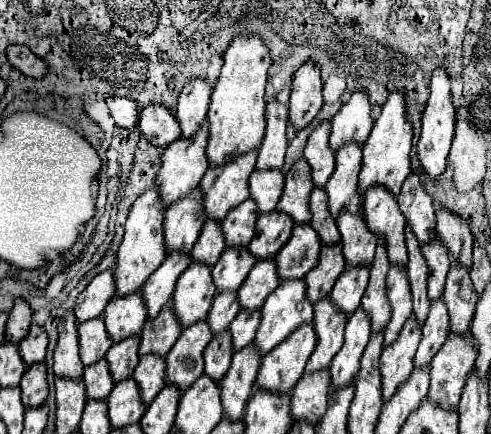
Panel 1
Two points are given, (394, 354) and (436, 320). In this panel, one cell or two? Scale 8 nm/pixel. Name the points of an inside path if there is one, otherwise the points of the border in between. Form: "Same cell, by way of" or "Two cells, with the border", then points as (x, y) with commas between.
Two cells, with the border (414, 368), (414, 356), (417, 352), (417, 347), (419, 346), (422, 337), (422, 328)

